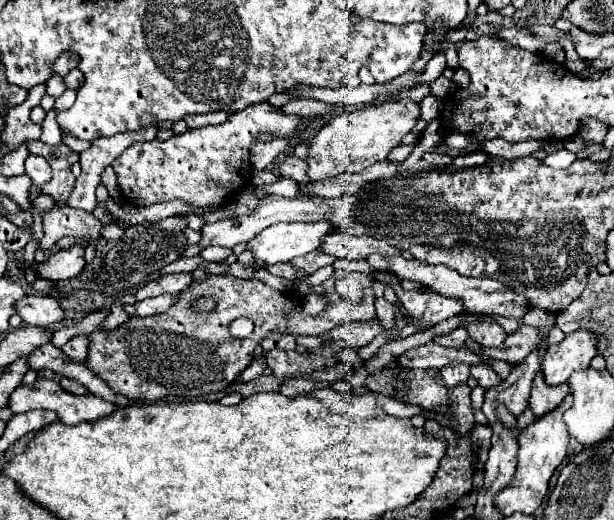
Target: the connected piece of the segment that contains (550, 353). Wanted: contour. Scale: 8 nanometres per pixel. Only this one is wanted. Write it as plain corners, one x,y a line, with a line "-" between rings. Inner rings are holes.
579,329
557,345
551,345
543,357
541,371
547,385
565,383
573,371
589,369
591,359
597,355
597,337
593,331

